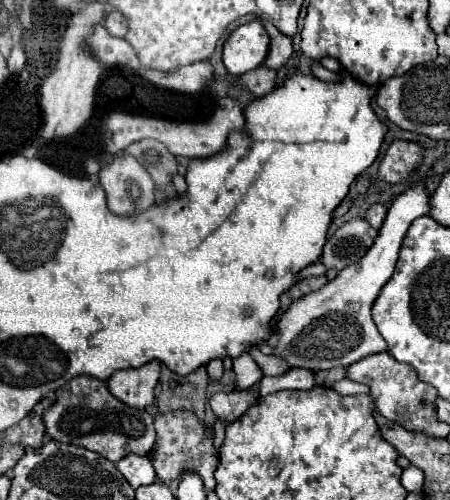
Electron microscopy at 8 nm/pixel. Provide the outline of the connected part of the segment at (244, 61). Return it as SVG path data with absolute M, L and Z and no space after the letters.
M251 21L237 27L223 47L223 63L233 77L253 71L263 65L269 53L269 35L261 21Z

